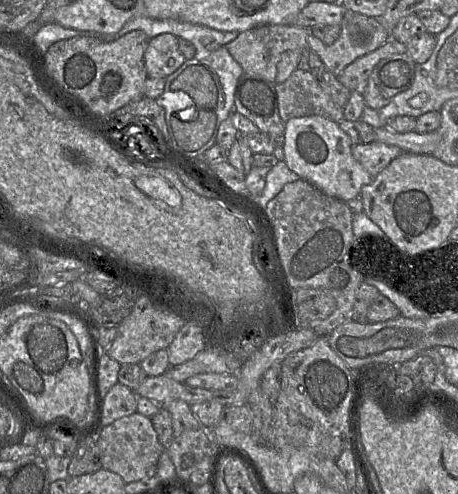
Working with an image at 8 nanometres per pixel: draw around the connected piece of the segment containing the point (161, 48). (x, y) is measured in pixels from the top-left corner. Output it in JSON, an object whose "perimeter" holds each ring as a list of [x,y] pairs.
{"perimeter":[[[170,33],[151,38],[144,53],[144,64],[149,78],[166,78],[185,61],[186,58],[178,47],[178,37]]]}

